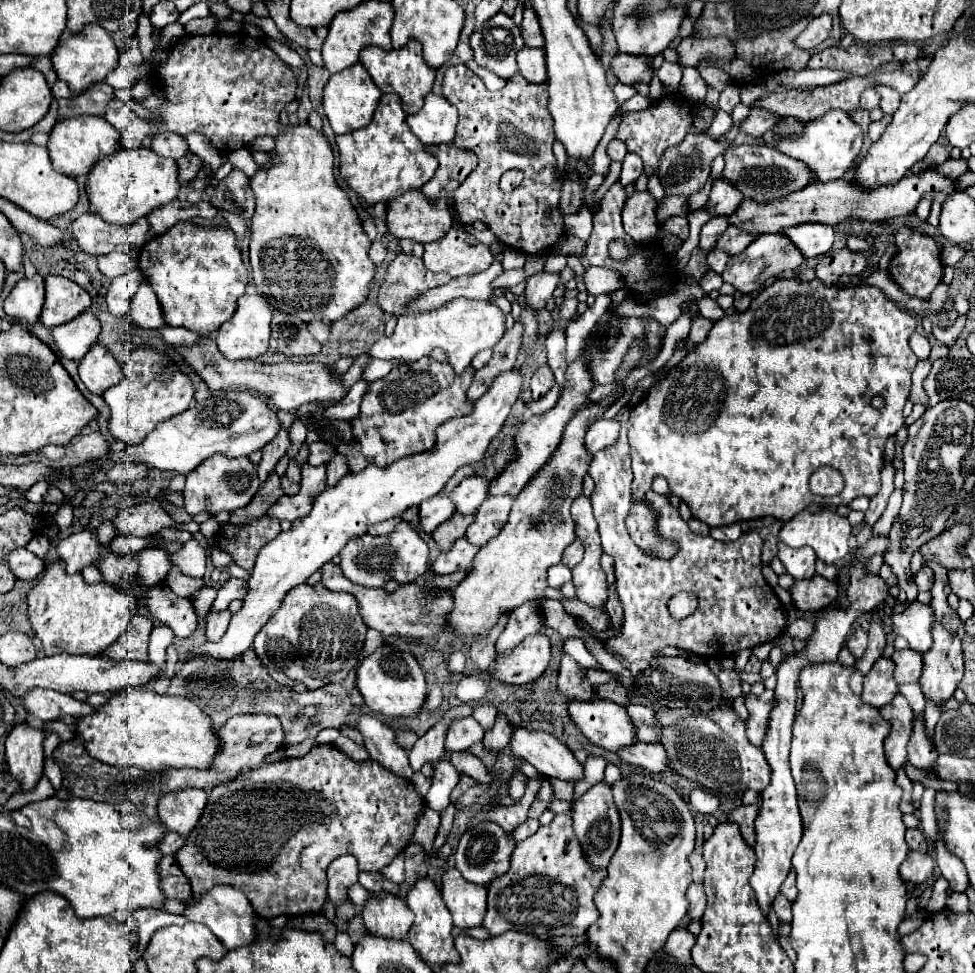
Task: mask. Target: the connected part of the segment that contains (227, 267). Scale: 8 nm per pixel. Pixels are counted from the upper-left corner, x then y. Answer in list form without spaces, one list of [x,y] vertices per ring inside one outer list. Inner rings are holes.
[[[179,221],[167,233],[151,239],[139,253],[139,269],[159,299],[165,323],[171,327],[185,327],[199,337],[211,335],[221,327],[221,323],[229,321],[231,315],[235,315],[237,299],[245,293],[245,287],[249,283],[247,267],[243,265],[241,251],[235,243],[235,233],[229,227],[207,229],[195,227],[189,221]]]

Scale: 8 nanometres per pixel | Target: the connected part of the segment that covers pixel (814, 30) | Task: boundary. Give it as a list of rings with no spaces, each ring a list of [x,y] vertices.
[[[819,15],[817,19],[813,19],[805,31],[795,39],[795,43],[803,49],[813,49],[815,45],[823,43],[831,33],[831,17],[829,15]]]

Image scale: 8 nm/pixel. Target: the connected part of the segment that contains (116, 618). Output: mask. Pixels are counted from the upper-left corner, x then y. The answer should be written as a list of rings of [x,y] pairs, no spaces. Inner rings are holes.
[[[61,561],[51,563],[39,583],[29,591],[29,619],[37,639],[43,643],[45,655],[101,655],[113,645],[137,613],[137,601],[107,583],[87,585],[79,573],[67,575]]]

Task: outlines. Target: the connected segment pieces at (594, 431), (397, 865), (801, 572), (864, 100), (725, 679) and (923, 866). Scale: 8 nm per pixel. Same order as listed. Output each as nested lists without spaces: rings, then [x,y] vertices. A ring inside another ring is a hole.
[[[599,419],[593,423],[593,427],[585,435],[585,449],[589,451],[589,457],[595,455],[599,449],[605,449],[607,445],[615,443],[619,425],[609,419]]]
[[[397,855],[397,859],[393,859],[393,863],[389,867],[385,867],[385,871],[379,871],[385,879],[395,881],[395,883],[403,883],[405,879],[405,869],[403,869],[403,855]]]
[[[779,543],[779,555],[777,557],[781,559],[787,573],[793,579],[811,579],[815,575],[817,557],[813,555],[813,551],[809,547],[791,549],[791,547],[785,547],[783,543]]]
[[[871,87],[871,89],[865,89],[863,91],[863,95],[861,95],[861,101],[859,101],[859,105],[861,105],[861,109],[865,109],[865,111],[871,111],[871,109],[875,109],[875,107],[879,107],[879,103],[881,103],[881,99],[879,99],[881,95],[877,95],[877,91]]]
[[[723,669],[719,673],[719,681],[721,681],[721,687],[723,687],[723,693],[725,693],[725,699],[727,701],[733,701],[735,697],[741,695],[741,679],[739,679],[739,673],[735,669]]]
[[[909,851],[907,859],[901,863],[901,879],[905,883],[925,883],[935,871],[935,861],[929,853],[919,853],[919,851]]]

